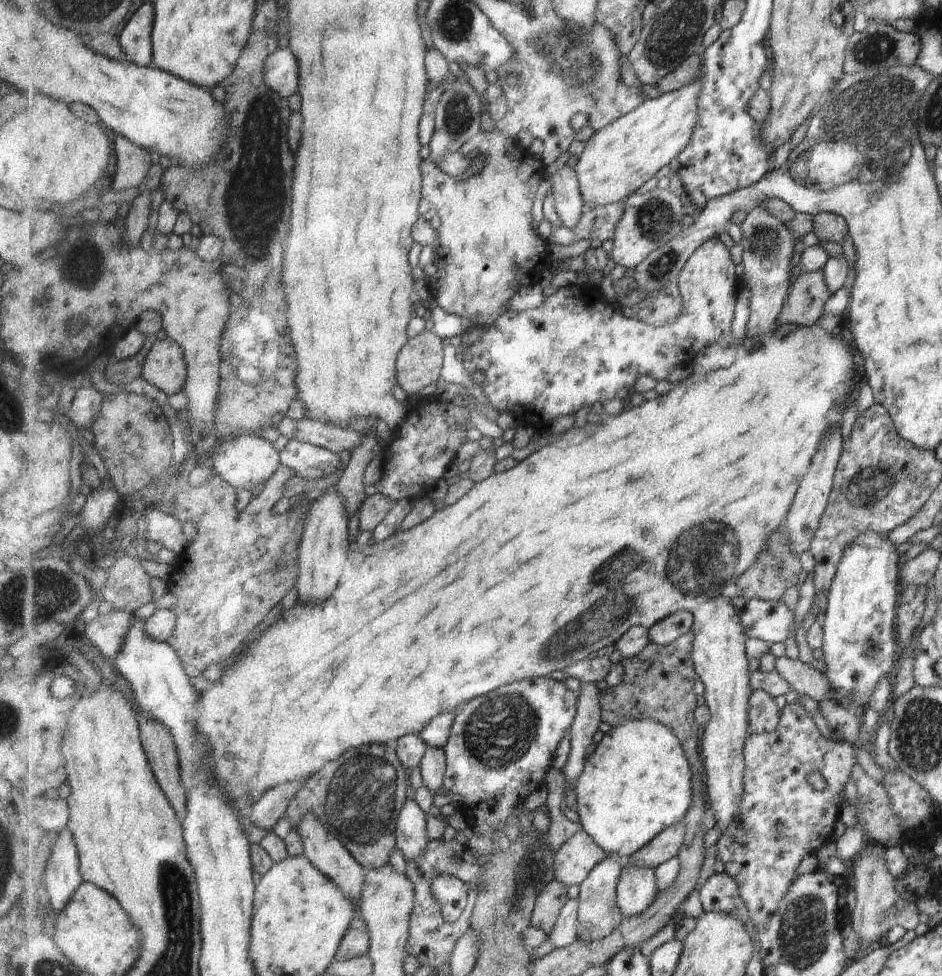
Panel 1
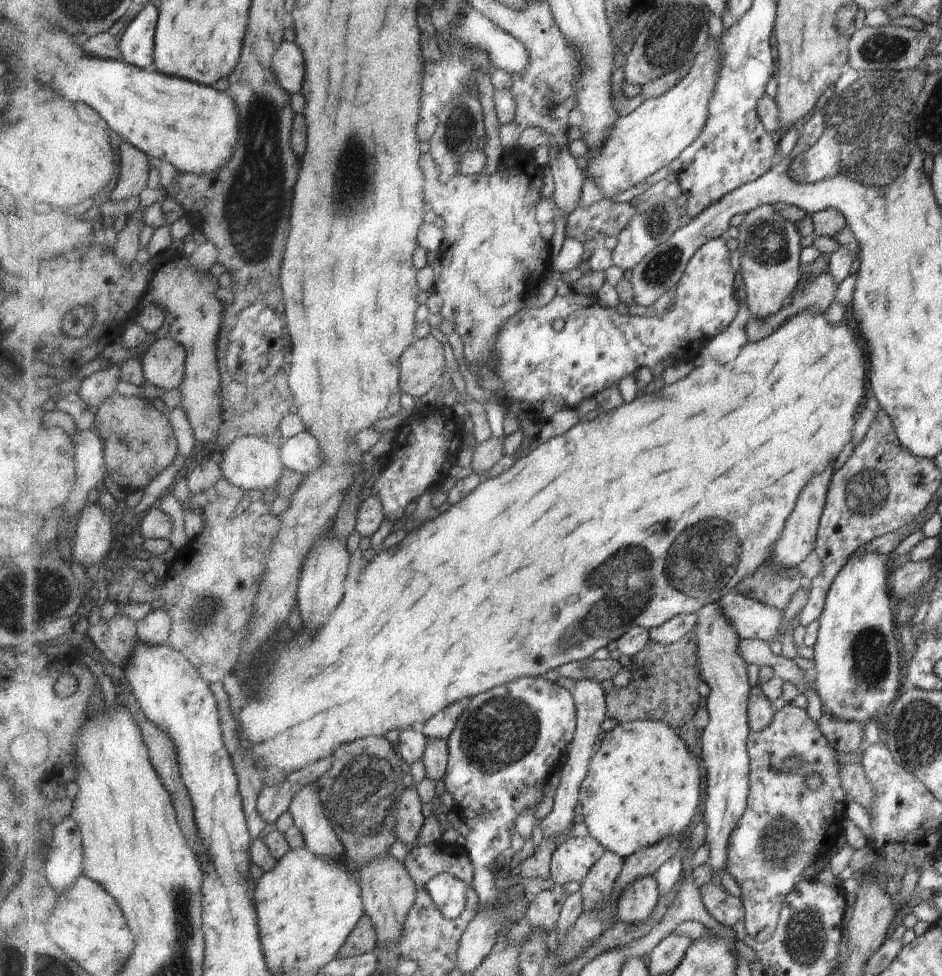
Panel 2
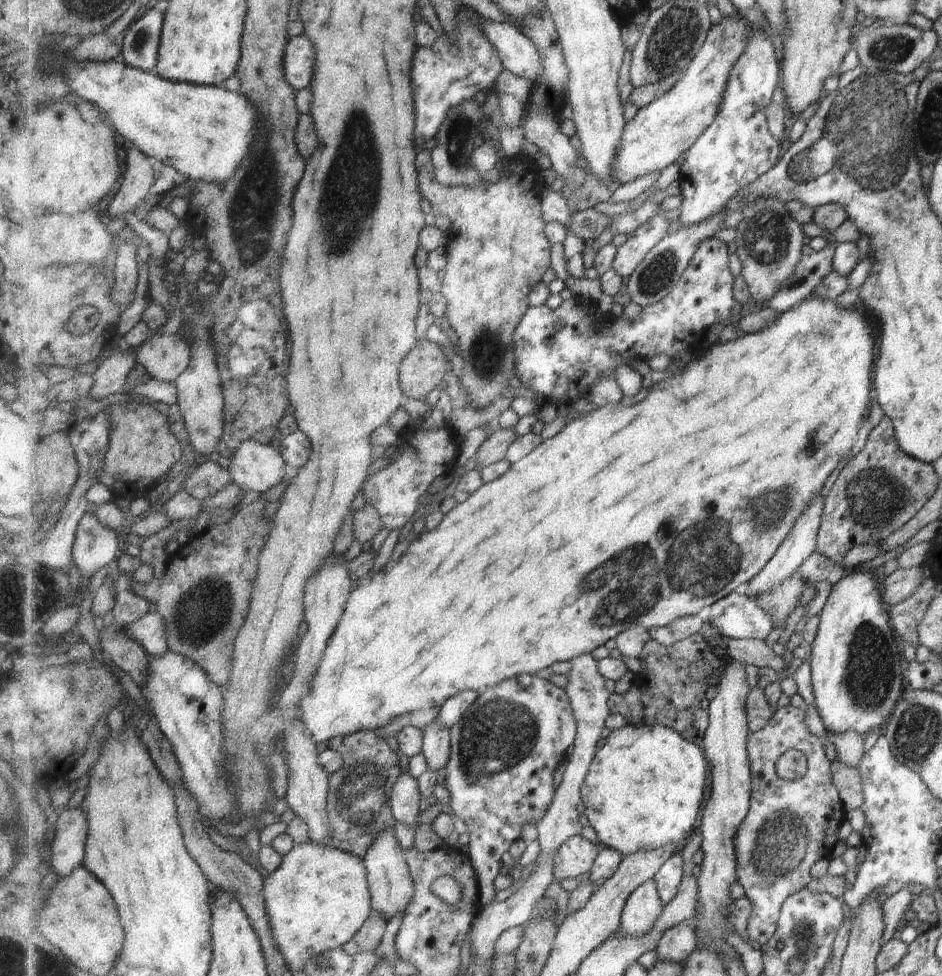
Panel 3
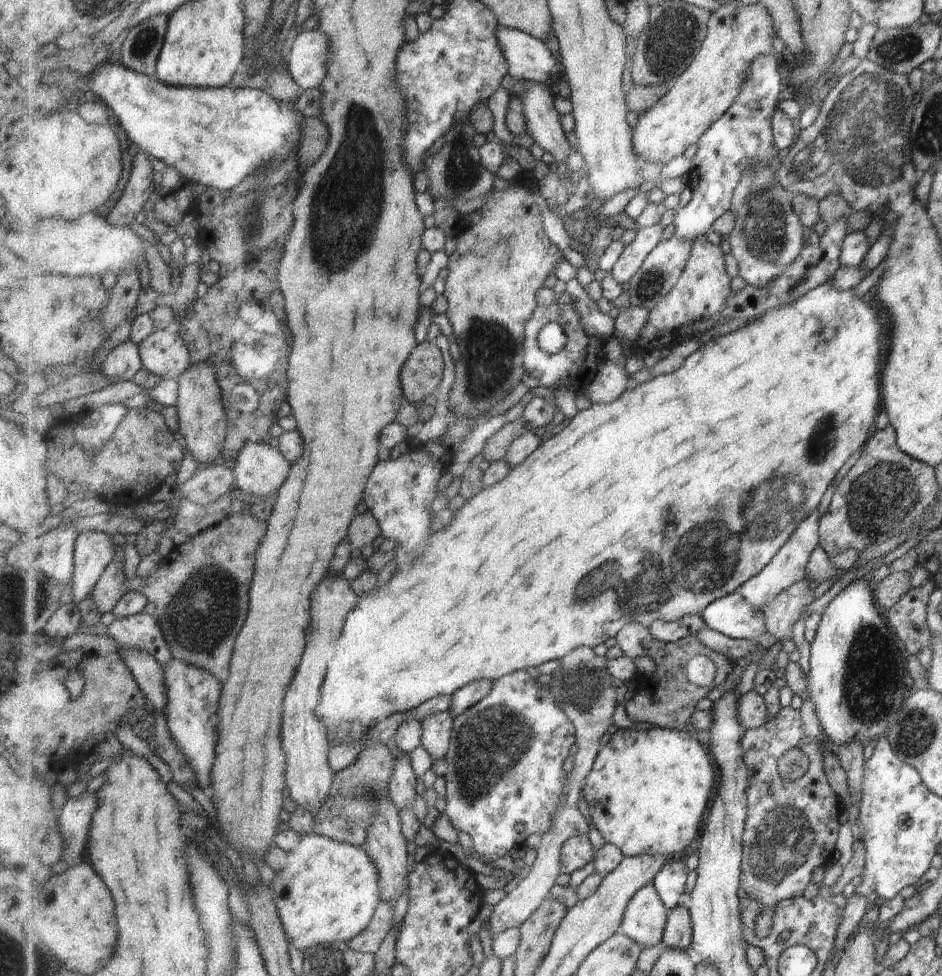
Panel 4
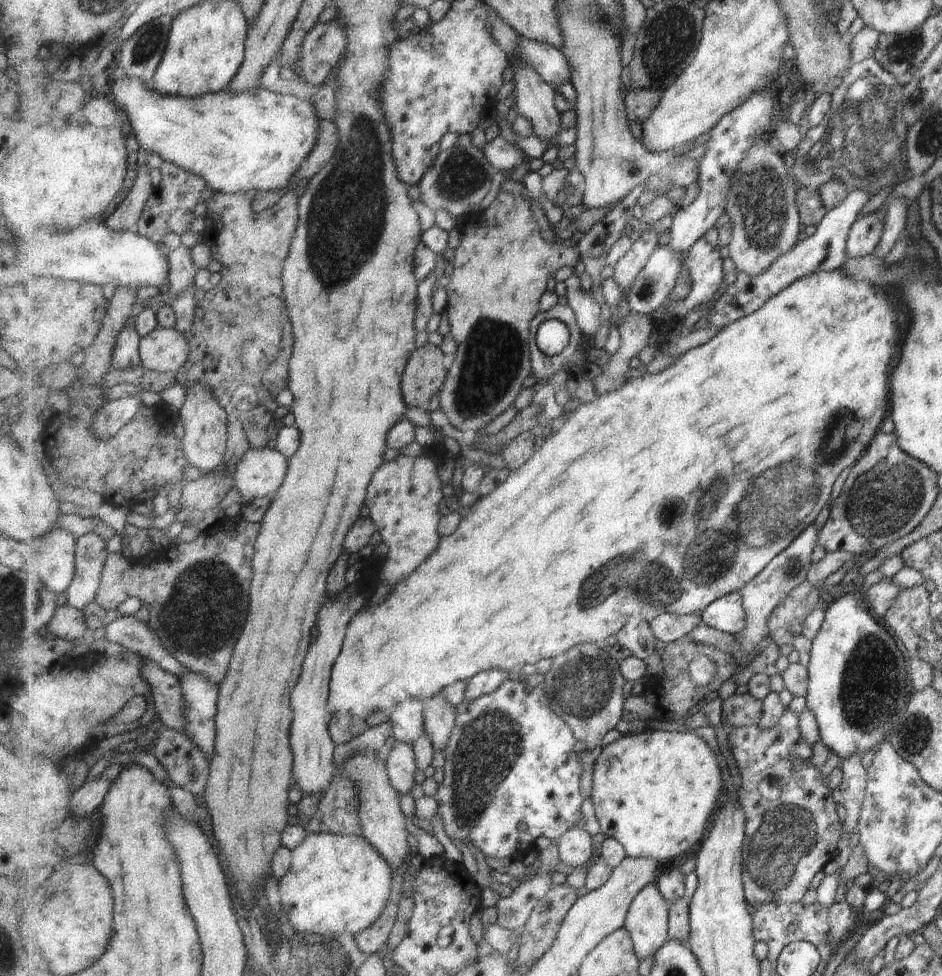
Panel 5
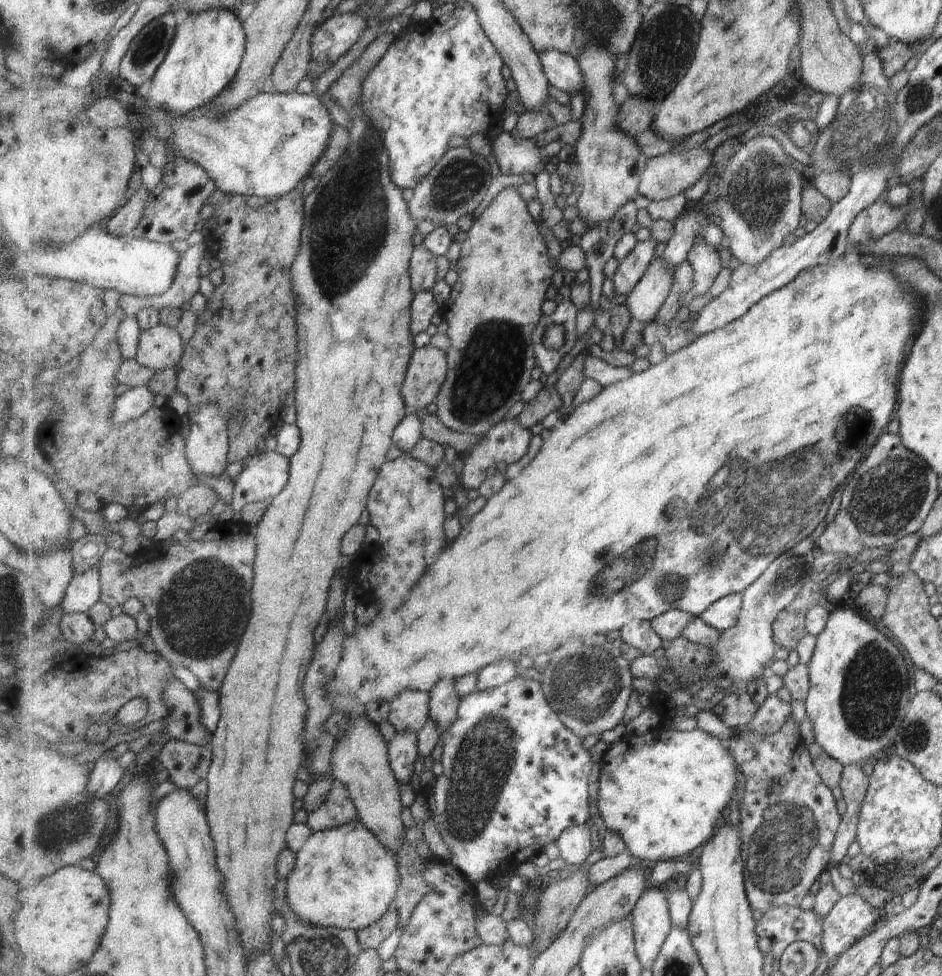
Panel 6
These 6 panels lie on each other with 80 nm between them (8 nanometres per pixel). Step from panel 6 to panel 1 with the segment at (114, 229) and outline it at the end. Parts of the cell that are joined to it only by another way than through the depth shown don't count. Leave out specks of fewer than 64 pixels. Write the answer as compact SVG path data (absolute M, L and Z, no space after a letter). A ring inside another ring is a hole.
M119 134L114 140L114 152L117 162L112 190L140 188L152 165L151 152Z

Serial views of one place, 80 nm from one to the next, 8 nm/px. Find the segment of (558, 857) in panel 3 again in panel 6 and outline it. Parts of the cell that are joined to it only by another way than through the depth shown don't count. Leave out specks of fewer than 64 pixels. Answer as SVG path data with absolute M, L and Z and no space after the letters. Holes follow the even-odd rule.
M590 822L580 826L571 826L571 829L559 838L557 844L560 856L569 866L583 864L593 852L593 840L591 840L589 826L591 826Z

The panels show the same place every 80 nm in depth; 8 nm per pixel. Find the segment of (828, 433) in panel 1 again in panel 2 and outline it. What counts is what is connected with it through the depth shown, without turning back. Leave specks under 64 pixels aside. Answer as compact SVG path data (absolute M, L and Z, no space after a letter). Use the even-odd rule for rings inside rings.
M831 461L822 472L816 474L810 480L810 484L802 490L794 513L787 520L786 528L783 529L782 537L775 543L771 563L796 567L815 550L815 530L818 530L817 520L819 520L819 516L822 516L821 510L824 509L823 502L826 502L825 492L828 491L827 484L829 484L829 478L831 478L831 472L833 472L833 463Z

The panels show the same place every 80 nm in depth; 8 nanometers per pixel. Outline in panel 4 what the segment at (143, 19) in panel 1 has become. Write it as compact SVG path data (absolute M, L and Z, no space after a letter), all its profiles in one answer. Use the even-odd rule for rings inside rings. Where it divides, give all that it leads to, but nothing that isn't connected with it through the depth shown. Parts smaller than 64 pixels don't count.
M160 14L130 28L121 47L121 62L131 70L157 78L169 16Z

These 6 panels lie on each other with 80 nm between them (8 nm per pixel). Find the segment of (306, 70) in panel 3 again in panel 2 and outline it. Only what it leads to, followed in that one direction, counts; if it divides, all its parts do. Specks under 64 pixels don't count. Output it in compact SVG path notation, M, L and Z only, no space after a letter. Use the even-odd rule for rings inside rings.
M297 42L282 43L272 60L272 71L285 92L290 95L301 93L305 68L303 68L303 52Z

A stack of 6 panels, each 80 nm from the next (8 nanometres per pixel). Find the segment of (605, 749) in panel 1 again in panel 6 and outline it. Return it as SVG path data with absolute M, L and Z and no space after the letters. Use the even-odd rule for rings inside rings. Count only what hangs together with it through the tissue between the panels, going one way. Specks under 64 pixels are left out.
M660 724L654 729L647 731L646 734L627 733L618 743L608 747L609 750L602 756L599 768L600 785L596 798L598 810L607 830L613 830L613 832L619 832L622 835L623 840L627 844L627 849L633 854L636 861L644 864L647 861L657 863L659 861L681 860L685 858L688 852L693 852L701 844L707 844L707 842L713 840L715 834L718 833L719 828L727 819L729 804L731 804L731 800L733 800L733 796L737 792L737 785L739 784L737 771L743 775L733 750L726 748L719 741L720 739L717 736L708 734L705 730L700 730L699 728L691 731L674 731L673 729L665 730Z

